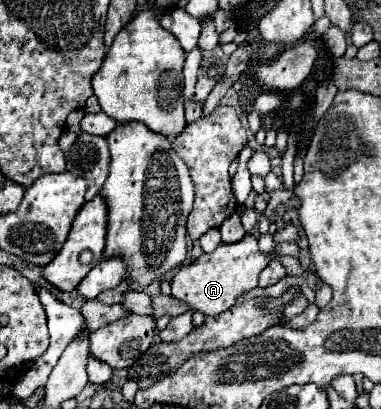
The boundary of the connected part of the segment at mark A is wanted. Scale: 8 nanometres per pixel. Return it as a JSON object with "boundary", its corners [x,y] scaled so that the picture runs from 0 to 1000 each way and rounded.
{"boundary":[[[646,572],[630,592],[614,597],[577,597],[562,616],[530,621],[514,641],[472,655],[457,670],[451,685],[451,724],[488,738],[504,758],[520,758],[541,773],[572,773],[593,758],[604,758],[619,743],[619,729],[651,709],[667,709],[677,699],[677,675],[682,665],[703,650],[714,626],[740,626],[740,621],[766,621],[782,626],[787,611],[777,592],[724,601],[703,626],[682,616],[677,587],[667,572]]]}

